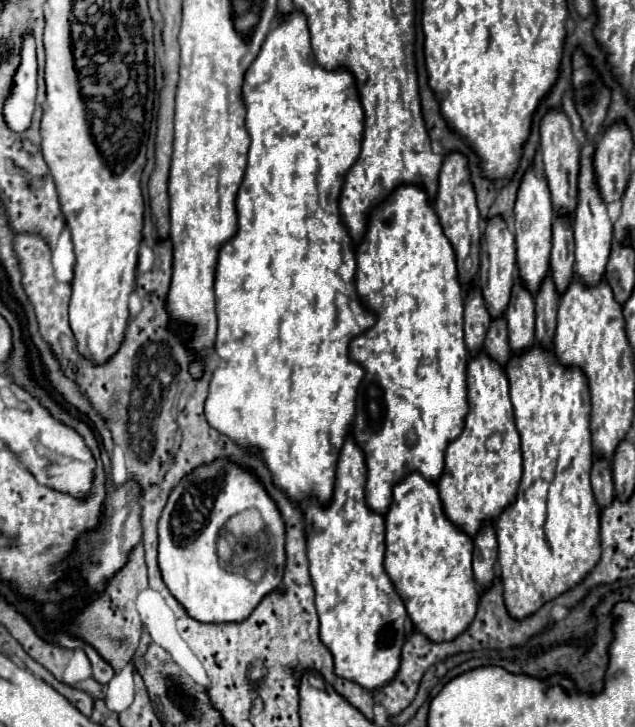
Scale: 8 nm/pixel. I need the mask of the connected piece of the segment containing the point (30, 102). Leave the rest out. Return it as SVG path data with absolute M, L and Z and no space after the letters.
M31 35L23 39L21 49L21 65L13 77L11 97L5 101L5 121L13 131L25 131L31 123L31 115L35 109L35 93L37 93L37 59L35 59L35 41Z

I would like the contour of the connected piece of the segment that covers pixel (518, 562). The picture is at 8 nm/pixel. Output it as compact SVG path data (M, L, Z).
M539 345L531 347L507 363L507 377L511 385L511 403L515 409L515 425L521 435L523 477L517 491L517 501L507 507L495 521L495 535L499 543L499 567L503 581L503 597L509 615L517 621L533 615L545 603L577 587L589 571L599 563L599 507L595 503L589 473L593 465L593 445L589 433L589 387L587 379L577 367L561 367L551 351Z

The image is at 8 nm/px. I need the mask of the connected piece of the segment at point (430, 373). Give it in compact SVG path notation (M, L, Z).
M405 185L397 187L389 199L385 199L383 205L379 205L369 219L367 235L363 243L357 247L357 293L367 307L369 313L375 315L375 325L361 333L353 343L349 345L349 357L353 363L359 363L365 371L365 377L361 381L361 389L357 395L357 415L353 421L353 439L357 447L365 453L365 465L367 465L367 483L365 483L365 503L369 505L371 511L385 515L389 511L389 505L393 501L393 485L403 481L409 473L419 473L427 481L437 483L441 477L441 471L445 467L445 447L461 435L465 427L465 411L469 411L467 405L467 391L465 391L465 379L467 379L467 363L469 363L469 353L465 351L465 341L463 341L463 295L461 295L461 285L457 283L457 265L455 265L455 255L453 247L447 241L443 227L437 219L437 213L433 211L433 205L429 203L429 197L421 187L415 185Z

